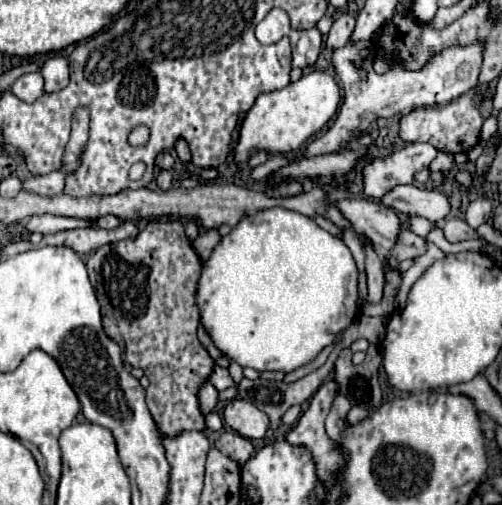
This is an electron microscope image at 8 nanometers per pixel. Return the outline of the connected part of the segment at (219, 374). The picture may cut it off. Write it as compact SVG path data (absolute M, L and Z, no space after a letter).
M215 365L213 375L209 377L209 381L215 385L217 391L223 391L223 389L227 389L227 387L233 387L233 379L231 379L229 371L223 369L223 367L219 367L219 365Z

